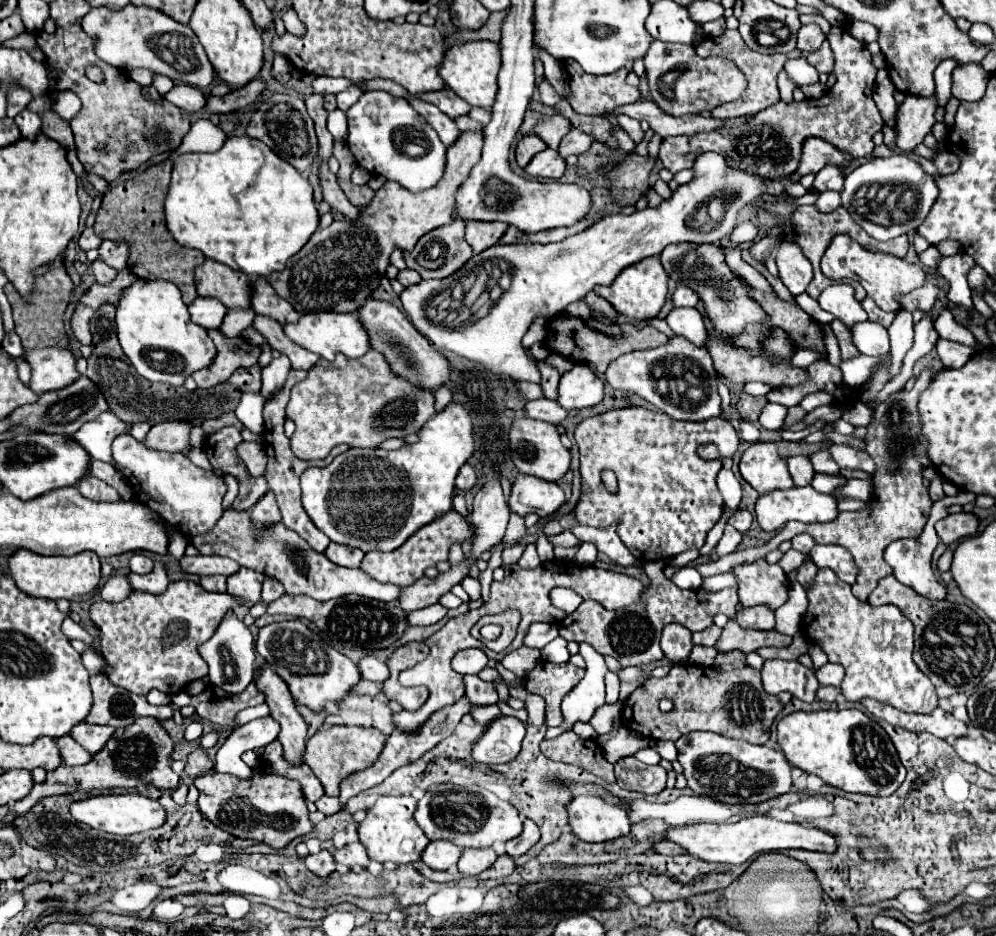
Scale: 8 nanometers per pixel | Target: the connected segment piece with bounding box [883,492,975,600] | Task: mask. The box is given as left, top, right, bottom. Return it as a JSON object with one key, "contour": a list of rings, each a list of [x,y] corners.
{"contour":[[[959,492],[957,496],[943,496],[941,500],[937,500],[937,502],[931,506],[931,516],[929,516],[927,526],[923,528],[923,534],[921,534],[919,538],[915,538],[915,540],[909,540],[909,538],[895,540],[895,542],[891,542],[891,544],[885,548],[883,558],[885,558],[885,562],[893,568],[893,576],[895,576],[901,584],[911,586],[917,594],[921,594],[921,596],[925,596],[925,598],[931,598],[931,600],[943,600],[943,598],[945,598],[947,590],[945,590],[945,586],[937,580],[937,576],[933,574],[933,568],[931,568],[931,556],[933,556],[935,546],[939,544],[939,536],[937,536],[937,532],[935,532],[935,524],[937,524],[937,520],[941,520],[941,516],[949,514],[949,512],[947,512],[947,506],[951,506],[951,504],[967,504],[967,502],[973,502],[973,498],[975,498],[975,496],[969,494],[969,492]]]}

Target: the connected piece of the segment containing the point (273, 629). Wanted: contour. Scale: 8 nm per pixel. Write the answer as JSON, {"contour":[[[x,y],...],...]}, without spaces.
{"contour":[[[301,620],[263,626],[257,636],[257,652],[289,684],[293,698],[313,710],[323,710],[329,702],[339,702],[359,682],[359,668],[347,656],[327,646]]]}

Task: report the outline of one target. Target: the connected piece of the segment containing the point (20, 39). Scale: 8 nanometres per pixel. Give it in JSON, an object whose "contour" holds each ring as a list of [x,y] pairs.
{"contour":[[[23,32],[23,34],[19,34],[19,36],[11,38],[11,40],[5,40],[1,46],[9,46],[9,48],[23,48],[23,50],[27,50],[27,52],[31,52],[31,50],[37,50],[37,48],[39,48],[39,46],[37,46],[37,40],[35,40],[35,34],[31,34],[31,32]]]}

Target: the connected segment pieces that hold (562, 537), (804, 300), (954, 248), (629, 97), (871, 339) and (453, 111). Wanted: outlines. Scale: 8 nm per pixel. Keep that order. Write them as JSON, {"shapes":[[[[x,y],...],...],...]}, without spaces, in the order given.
{"shapes":[[[[565,530],[565,532],[561,532],[561,534],[553,534],[553,536],[547,536],[547,540],[549,540],[549,544],[551,546],[575,546],[575,544],[579,544],[579,540],[569,532],[569,530]]],[[[807,292],[799,294],[795,300],[797,300],[797,304],[799,304],[811,318],[815,318],[817,322],[831,324],[831,320],[835,320],[835,316],[833,316],[831,312],[825,312],[825,310],[819,306],[819,302],[817,302],[815,298],[811,298]]],[[[943,240],[937,244],[937,250],[943,254],[943,256],[953,256],[953,254],[959,254],[961,252],[961,244],[955,242],[955,240]]],[[[575,60],[563,62],[565,72],[571,76],[571,92],[575,92],[573,108],[579,108],[583,114],[605,114],[617,106],[627,102],[635,102],[639,98],[639,88],[631,88],[625,84],[627,68],[621,68],[613,74],[587,74]]],[[[863,322],[863,324],[855,324],[853,332],[853,340],[855,346],[859,348],[859,352],[867,354],[867,352],[889,352],[887,346],[887,330],[881,324],[873,324],[873,322]]],[[[443,88],[443,90],[437,90],[437,92],[423,92],[419,98],[435,104],[449,118],[463,116],[463,114],[467,114],[471,110],[471,106],[465,100],[461,100],[451,88]]]]}

